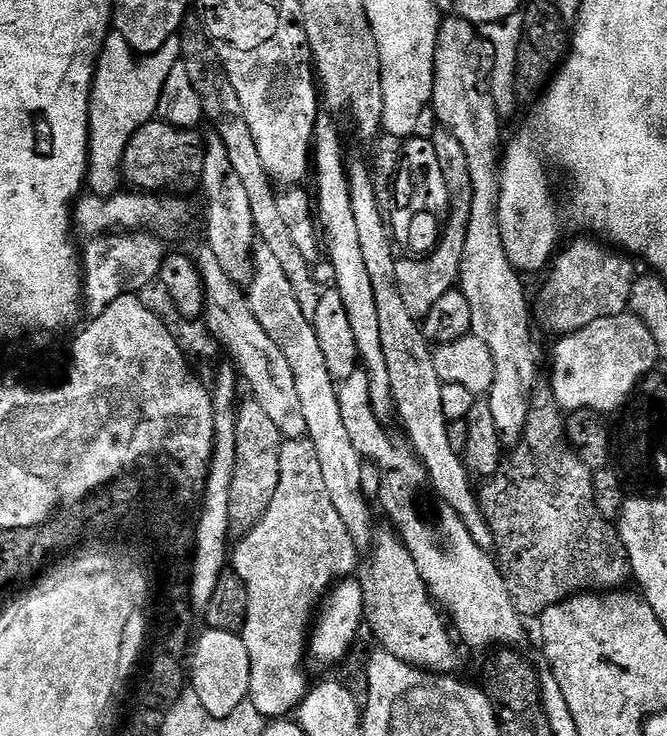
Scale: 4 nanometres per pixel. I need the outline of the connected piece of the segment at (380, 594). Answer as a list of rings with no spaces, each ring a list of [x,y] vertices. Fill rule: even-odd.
[[[386,526],[375,533],[370,555],[372,557],[364,568],[364,576],[361,575],[359,581],[364,591],[364,619],[367,627],[372,627],[380,643],[377,645],[383,651],[394,654],[394,658],[412,664],[423,672],[455,673],[455,668],[460,664],[457,641],[449,627],[444,626],[445,617],[440,617],[441,609],[428,592],[410,550],[397,533]]]

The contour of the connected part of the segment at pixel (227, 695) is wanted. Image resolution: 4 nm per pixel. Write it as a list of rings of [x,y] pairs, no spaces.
[[[208,628],[195,641],[190,664],[190,688],[198,694],[202,706],[215,720],[226,718],[248,700],[250,686],[250,654],[246,654],[243,635]]]

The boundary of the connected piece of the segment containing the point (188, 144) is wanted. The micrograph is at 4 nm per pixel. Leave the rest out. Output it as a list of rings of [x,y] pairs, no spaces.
[[[153,119],[139,128],[127,144],[126,154],[124,155],[124,166],[122,169],[123,179],[132,184],[131,187],[136,190],[143,190],[148,194],[156,194],[161,190],[159,188],[168,188],[180,183],[187,177],[192,180],[197,179],[204,169],[204,145],[203,135],[200,136],[197,129],[178,128],[165,120]]]

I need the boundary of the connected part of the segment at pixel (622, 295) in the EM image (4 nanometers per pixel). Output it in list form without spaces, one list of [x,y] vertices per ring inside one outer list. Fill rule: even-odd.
[[[588,239],[592,240],[574,241],[555,257],[547,273],[548,281],[540,292],[540,301],[534,304],[535,319],[556,332],[557,337],[582,330],[590,326],[590,322],[598,322],[598,318],[614,318],[629,311],[630,290],[636,281],[638,269],[623,251],[613,250],[599,239]]]

